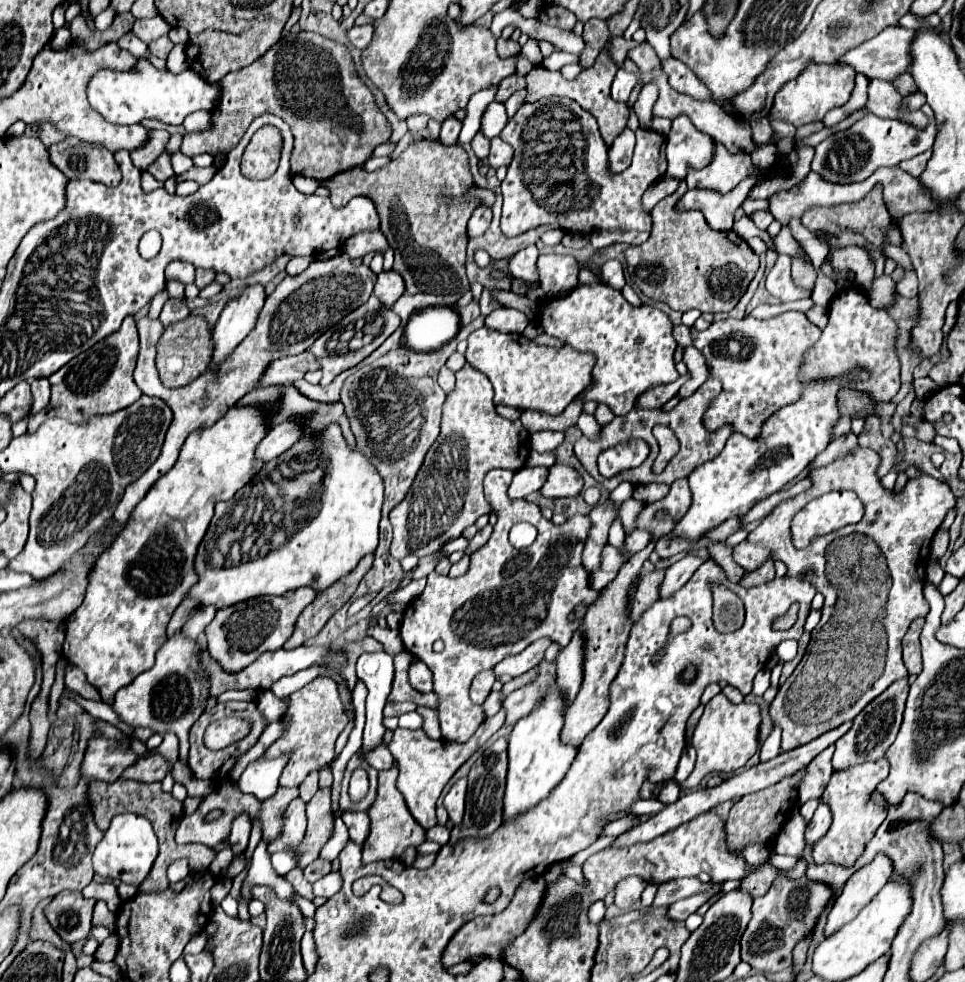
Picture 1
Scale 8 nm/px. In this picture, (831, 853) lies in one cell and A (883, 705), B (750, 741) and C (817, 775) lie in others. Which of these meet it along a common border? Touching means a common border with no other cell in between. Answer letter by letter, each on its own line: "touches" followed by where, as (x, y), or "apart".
A: touches (859, 764)
B: apart
C: touches (826, 785)

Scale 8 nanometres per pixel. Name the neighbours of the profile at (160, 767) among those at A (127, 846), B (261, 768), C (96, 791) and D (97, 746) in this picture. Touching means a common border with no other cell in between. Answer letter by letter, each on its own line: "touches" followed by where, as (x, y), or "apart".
A: apart
B: apart
C: touches (139, 781)
D: touches (128, 766)

